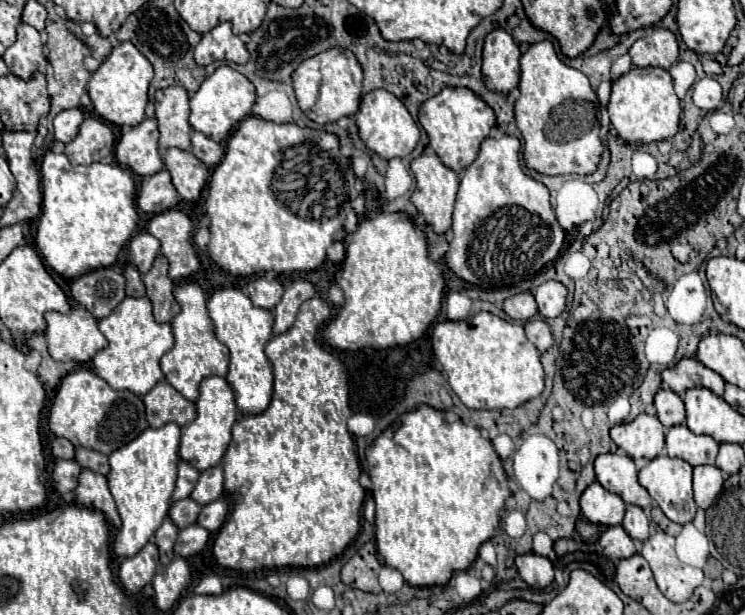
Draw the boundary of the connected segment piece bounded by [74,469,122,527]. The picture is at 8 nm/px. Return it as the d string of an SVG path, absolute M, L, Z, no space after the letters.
M84 469L80 473L78 487L74 493L76 493L76 501L80 505L84 505L88 509L102 511L114 527L122 527L122 521L118 517L118 509L114 505L114 499L112 499L110 487L108 487L108 479L104 475Z

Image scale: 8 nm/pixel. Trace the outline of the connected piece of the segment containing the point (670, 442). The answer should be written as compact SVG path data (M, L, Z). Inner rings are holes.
M686 425L668 429L666 433L666 453L668 457L678 457L690 467L714 465L718 443L708 435L694 435Z

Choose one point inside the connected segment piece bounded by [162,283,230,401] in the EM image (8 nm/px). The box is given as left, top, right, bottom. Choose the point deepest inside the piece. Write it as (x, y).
(197, 354)

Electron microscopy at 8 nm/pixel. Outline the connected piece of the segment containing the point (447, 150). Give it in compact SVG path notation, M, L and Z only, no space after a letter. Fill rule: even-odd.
M446 87L442 93L430 97L420 109L420 125L426 129L430 147L438 153L442 163L454 171L466 169L478 155L480 143L496 125L496 113L482 97L466 87Z

